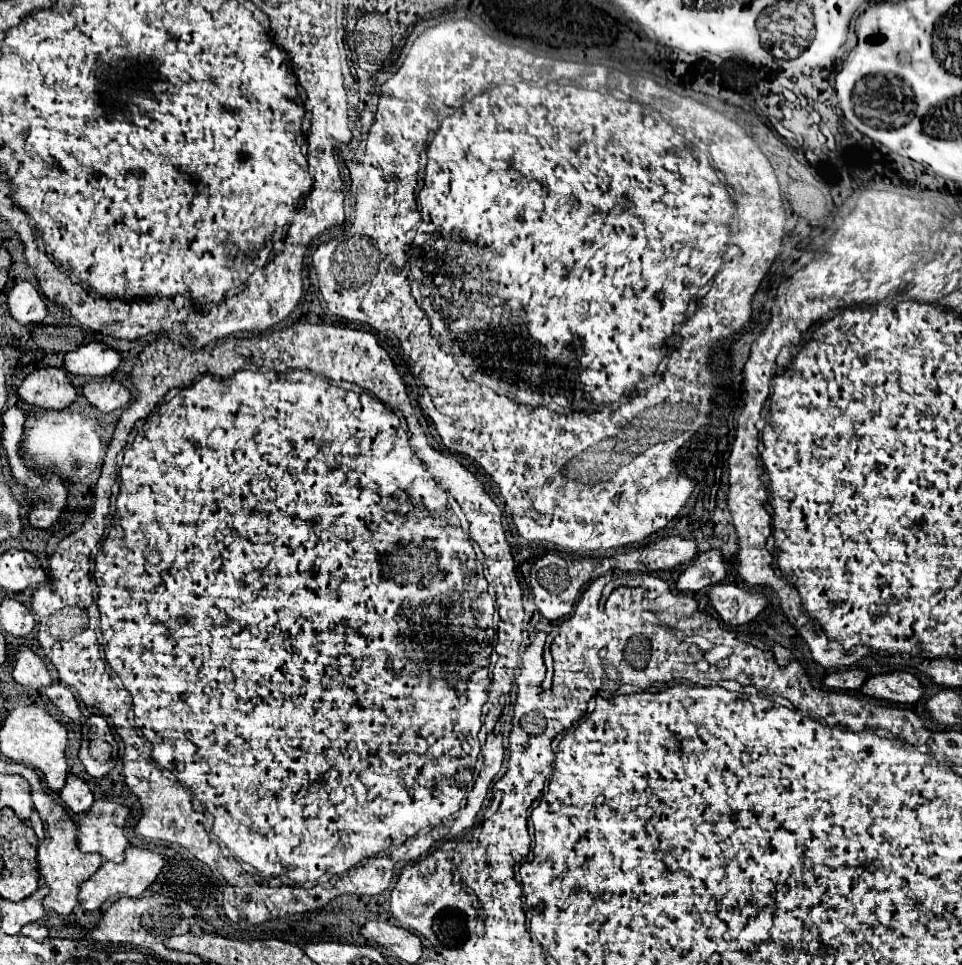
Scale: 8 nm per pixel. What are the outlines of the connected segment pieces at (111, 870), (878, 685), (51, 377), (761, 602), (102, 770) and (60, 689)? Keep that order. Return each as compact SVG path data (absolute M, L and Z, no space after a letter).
M126 848L124 862L120 862L120 864L102 862L100 870L96 870L92 878L82 882L78 902L84 910L98 910L110 896L116 896L116 894L126 896L126 898L138 898L156 880L162 866L164 866L164 860L160 854L150 852L150 850L142 850L142 848Z
M894 672L894 674L880 674L868 678L864 682L864 688L860 688L858 692L894 704L914 704L922 694L922 684L914 674Z
M38 368L24 378L18 398L44 410L62 410L76 400L76 390L60 368Z
M716 584L708 590L710 606L726 626L742 626L764 610L766 598L734 584Z
M84 737L82 738L82 744L80 744L80 750L78 750L78 758L80 758L80 762L84 764L84 768L86 768L86 772L88 772L90 776L94 776L94 778L104 778L104 776L108 774L108 770L110 770L110 764L100 764L100 762L96 762L94 758L90 758L88 750L89 739Z
M52 684L52 686L48 686L44 690L44 694L60 708L62 714L70 716L72 720L80 720L80 704L78 704L78 700L74 698L74 694L66 686Z

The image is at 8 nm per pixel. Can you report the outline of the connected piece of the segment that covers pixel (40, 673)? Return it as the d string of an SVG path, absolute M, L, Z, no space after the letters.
M22 648L22 650L16 652L16 660L14 660L14 668L12 668L12 678L18 684L30 686L30 688L36 688L36 690L46 688L52 682L46 664L30 648Z

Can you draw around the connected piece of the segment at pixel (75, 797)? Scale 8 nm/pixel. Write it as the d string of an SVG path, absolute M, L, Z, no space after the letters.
M68 774L66 786L58 792L58 796L74 814L86 812L86 808L90 808L92 802L94 802L94 796L92 796L90 788L74 774Z

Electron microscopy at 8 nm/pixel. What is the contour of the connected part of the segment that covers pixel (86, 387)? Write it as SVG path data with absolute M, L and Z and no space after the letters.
M112 378L86 380L82 384L82 396L88 400L88 404L92 404L94 408L98 408L102 412L120 410L130 402L128 390Z

